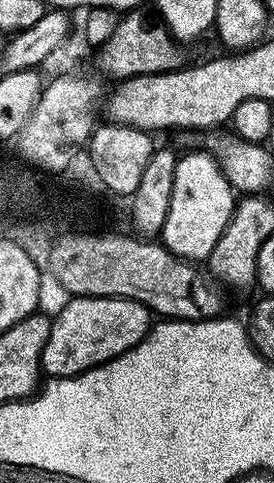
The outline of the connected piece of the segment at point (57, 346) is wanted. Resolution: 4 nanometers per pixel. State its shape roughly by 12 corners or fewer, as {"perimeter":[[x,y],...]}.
{"perimeter":[[74,298],[53,319],[43,375],[71,380],[125,356],[154,316]]}

